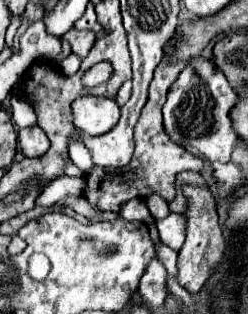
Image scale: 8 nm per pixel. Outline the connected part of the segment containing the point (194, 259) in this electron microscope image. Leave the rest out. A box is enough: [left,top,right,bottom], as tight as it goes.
[179,185,225,295]

